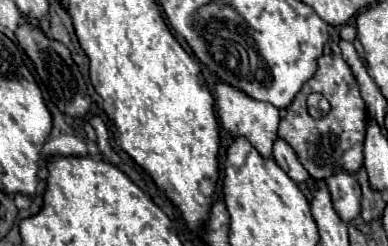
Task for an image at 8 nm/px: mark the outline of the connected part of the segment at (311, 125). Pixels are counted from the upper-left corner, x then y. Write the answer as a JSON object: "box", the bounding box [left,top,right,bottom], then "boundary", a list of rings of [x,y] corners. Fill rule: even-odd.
{"box":[278,54,366,180],"boundary":[[[326,54],[318,58],[316,74],[302,86],[302,90],[292,100],[290,108],[280,120],[278,136],[294,148],[298,160],[312,178],[326,180],[336,170],[356,172],[362,166],[364,134],[366,134],[366,104],[360,96],[360,88],[350,66],[344,62],[342,56],[336,54]],[[312,92],[322,94],[330,102],[330,112],[324,118],[312,118],[308,114],[306,98]]]}

